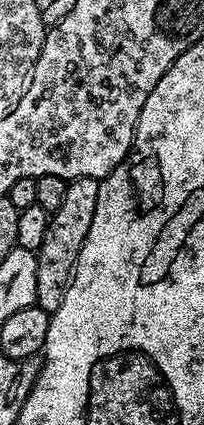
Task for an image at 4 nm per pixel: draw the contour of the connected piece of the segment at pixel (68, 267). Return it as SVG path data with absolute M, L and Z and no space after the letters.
M95 178L72 179L63 192L63 204L59 204L59 208L52 211L43 244L35 251L35 305L43 308L50 316L56 312L59 304L63 304L63 296L73 278L73 269L77 266L83 240L87 240L87 232L91 232L91 216L95 216L95 204L99 204L100 187L100 181Z

